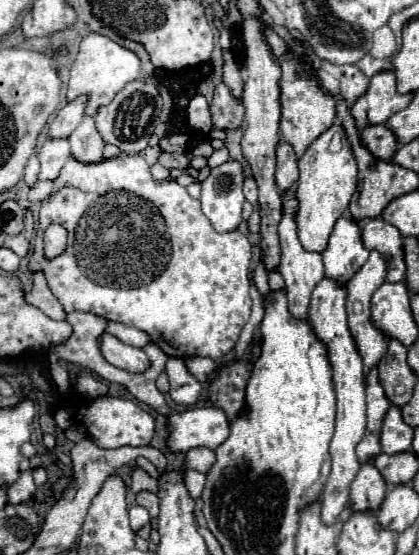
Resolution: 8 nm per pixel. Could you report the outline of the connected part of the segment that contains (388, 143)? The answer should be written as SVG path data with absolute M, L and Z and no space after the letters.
M371 125L361 131L361 143L381 161L391 161L397 151L397 139L385 125Z

